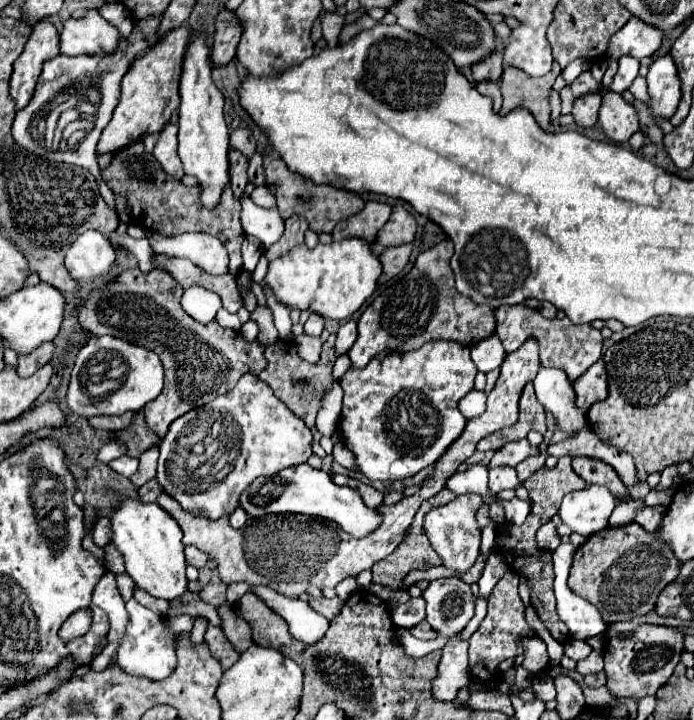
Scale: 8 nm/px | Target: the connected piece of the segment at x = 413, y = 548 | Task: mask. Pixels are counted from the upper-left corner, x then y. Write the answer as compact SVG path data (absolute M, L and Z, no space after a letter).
M442 489L438 495L434 495L432 499L424 501L424 503L420 505L420 509L418 509L418 513L416 513L416 517L414 517L414 523L412 523L412 527L410 527L410 533L406 535L406 539L402 541L402 545L398 545L398 549L396 549L392 555L388 555L384 561L378 561L378 563L372 567L374 583L382 583L382 585L386 585L386 587L390 587L390 589L404 589L404 577L406 577L412 569L430 569L430 567L442 565L442 559L434 553L432 545L430 545L430 541L428 541L428 537L426 537L426 533L424 533L422 521L424 521L424 515L426 515L428 511L432 511L434 507L440 507L440 505L450 503L454 497L456 497L456 493L452 493L450 489Z

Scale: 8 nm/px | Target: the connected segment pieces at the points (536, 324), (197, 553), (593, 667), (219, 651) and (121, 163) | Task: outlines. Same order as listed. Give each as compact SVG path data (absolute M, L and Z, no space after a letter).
M502 305L494 311L496 317L496 335L500 337L506 353L516 351L526 339L536 339L540 345L540 365L542 367L562 367L568 379L574 381L580 377L592 363L596 363L602 355L602 335L592 325L574 325L568 317L562 319L544 319L538 309L530 309L526 305Z
M186 547L184 551L186 551L186 563L194 565L196 569L202 569L202 567L210 567L210 569L216 569L216 561L214 561L210 555L202 553L200 549L194 549L194 547Z
M592 651L586 659L576 663L576 671L580 675L588 675L588 673L600 673L604 669L604 661L602 661L602 653L600 651Z
M208 625L206 635L204 635L204 641L208 643L208 649L210 649L212 657L220 661L222 671L226 671L240 657L240 653L234 651L234 647L228 643L228 639L224 635L220 635L220 627Z
M132 143L130 147L120 149L114 157L112 163L106 171L102 171L104 183L114 191L114 193L124 193L130 201L132 209L132 219L140 221L140 209L142 209L142 225L148 231L156 231L160 235L172 237L188 231L202 231L218 237L224 247L230 253L230 273L238 275L242 269L242 255L240 247L244 241L244 229L240 225L240 201L232 197L232 189L226 187L222 191L220 203L214 209L206 209L198 201L198 189L184 187L180 181L164 173L164 169L158 165L158 161L144 151L144 145Z

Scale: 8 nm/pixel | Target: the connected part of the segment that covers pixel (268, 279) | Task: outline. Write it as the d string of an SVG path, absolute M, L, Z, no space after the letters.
M344 239L330 245L318 243L314 249L308 249L304 243L296 245L282 257L270 261L264 283L272 289L276 301L288 309L310 311L320 317L344 321L374 293L380 273L382 265L366 241Z

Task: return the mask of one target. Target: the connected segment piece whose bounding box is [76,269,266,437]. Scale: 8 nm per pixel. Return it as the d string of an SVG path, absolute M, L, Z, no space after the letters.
M128 269L82 299L76 315L82 329L92 335L120 337L158 353L166 371L164 389L144 407L144 415L148 427L160 437L174 419L228 393L244 373L260 375L266 367L264 347L258 341L246 341L242 333L224 329L216 321L200 325L182 311L180 297L182 285L170 273L156 269L142 275L140 269Z

